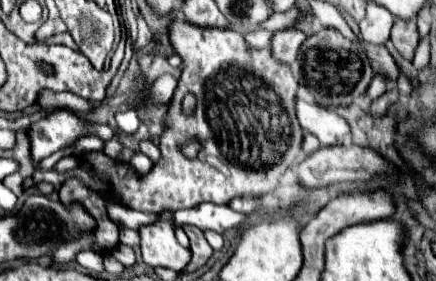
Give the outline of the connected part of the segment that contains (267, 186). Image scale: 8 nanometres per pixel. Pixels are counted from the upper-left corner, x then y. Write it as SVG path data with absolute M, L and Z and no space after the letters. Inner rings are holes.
M174 21L170 41L182 57L184 67L164 119L166 131L160 137L160 161L148 175L138 175L130 163L122 163L100 151L76 155L100 179L104 191L92 191L78 177L68 177L62 183L60 199L64 203L82 201L98 219L98 231L58 247L58 251L52 253L54 263L72 263L80 251L90 251L94 245L106 253L118 245L118 225L108 217L108 203L120 203L144 213L160 213L166 209L190 209L202 201L228 203L236 195L266 195L274 191L278 175L282 175L300 153L302 129L294 111L298 81L286 63L274 61L270 51L248 49L244 37L230 29L200 29L186 21ZM188 91L200 99L194 117L182 115L180 107ZM188 135L204 139L200 157L196 159L186 159L178 147L178 137Z

